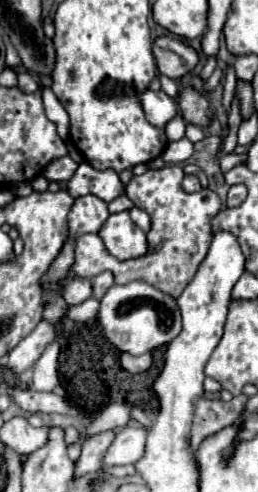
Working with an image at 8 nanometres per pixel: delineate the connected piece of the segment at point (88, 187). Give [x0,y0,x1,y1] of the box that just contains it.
[67,163,125,203]

